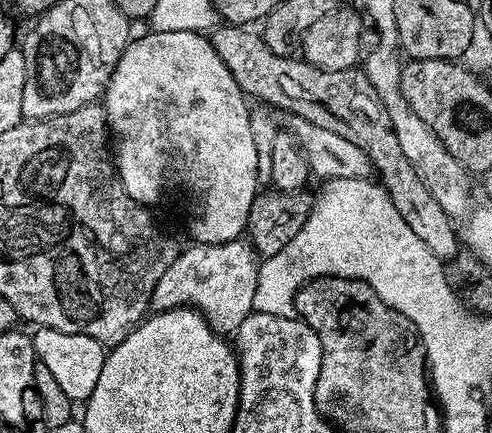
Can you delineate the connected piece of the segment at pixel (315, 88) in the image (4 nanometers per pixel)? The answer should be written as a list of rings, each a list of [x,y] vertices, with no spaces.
[[[220,24],[210,34],[214,52],[222,56],[222,64],[230,68],[245,95],[252,100],[257,98],[260,102],[269,102],[280,110],[289,110],[289,115],[310,120],[310,124],[318,124],[318,128],[335,132],[337,136],[350,140],[350,144],[362,148],[378,175],[379,185],[390,196],[394,208],[398,208],[398,216],[410,224],[410,232],[414,232],[414,236],[418,236],[436,258],[455,259],[458,239],[450,216],[446,216],[442,204],[430,196],[430,188],[422,184],[422,176],[414,172],[414,164],[406,160],[402,147],[398,145],[398,136],[394,136],[394,124],[390,124],[386,104],[382,104],[378,92],[374,92],[374,84],[370,84],[363,69],[330,72],[299,57],[270,52],[263,37],[254,31],[247,26]]]

